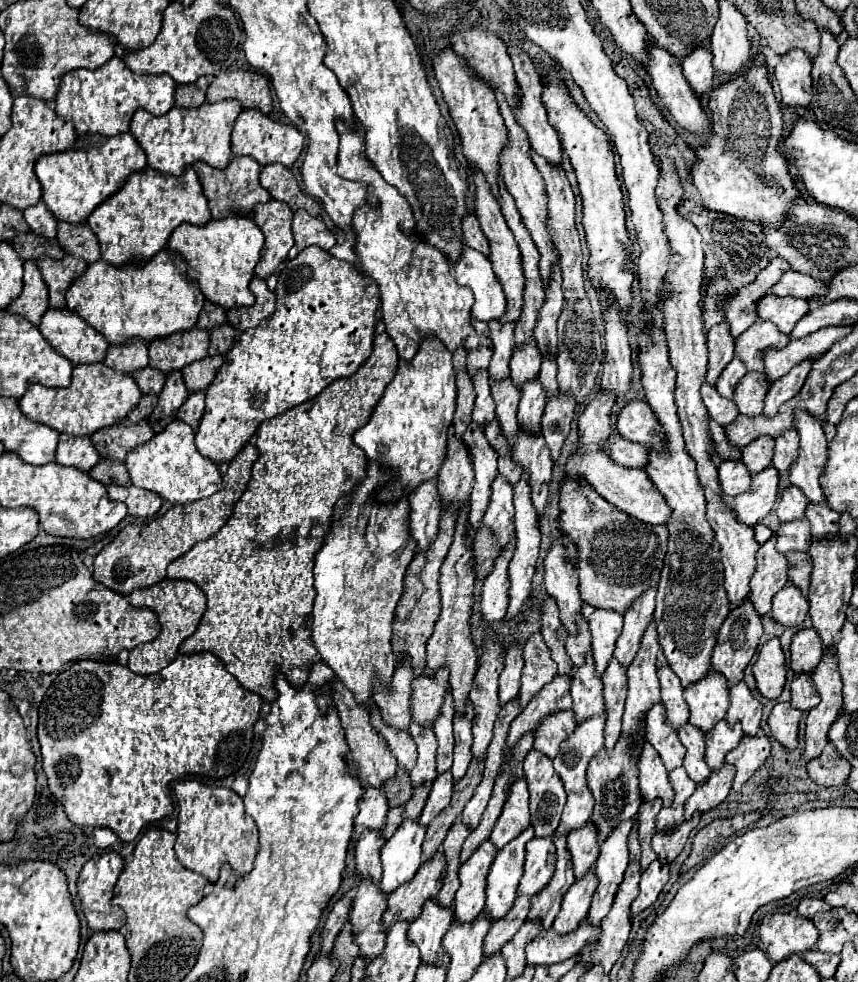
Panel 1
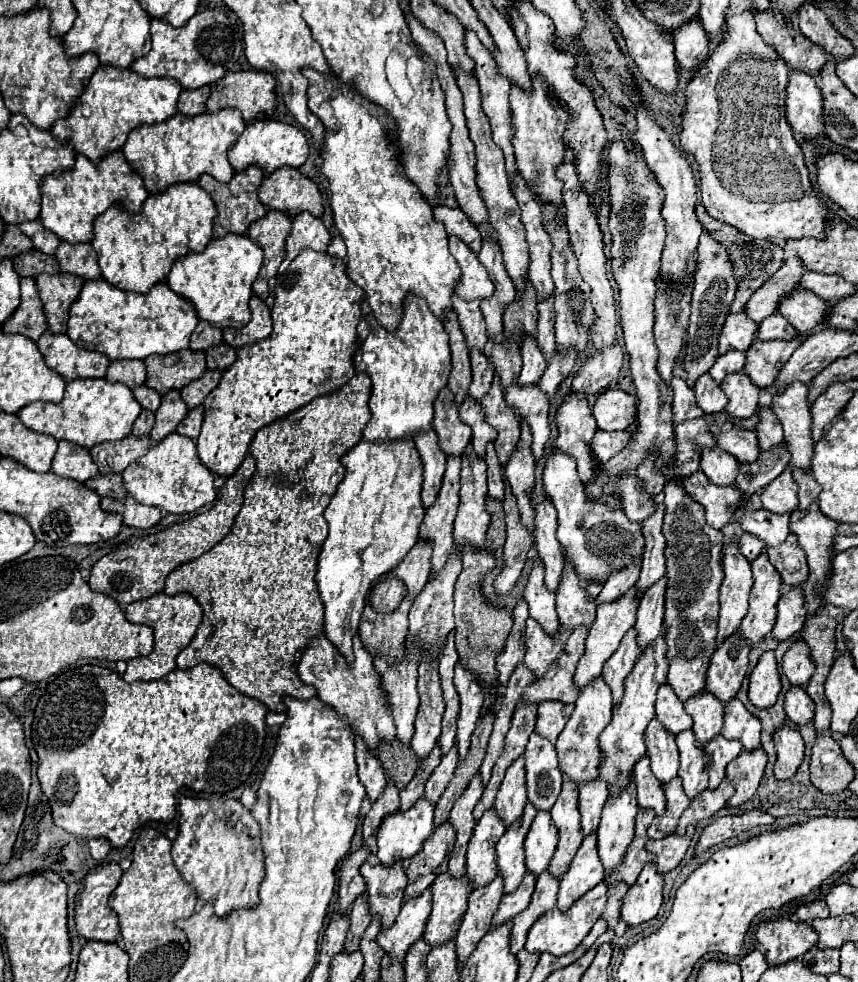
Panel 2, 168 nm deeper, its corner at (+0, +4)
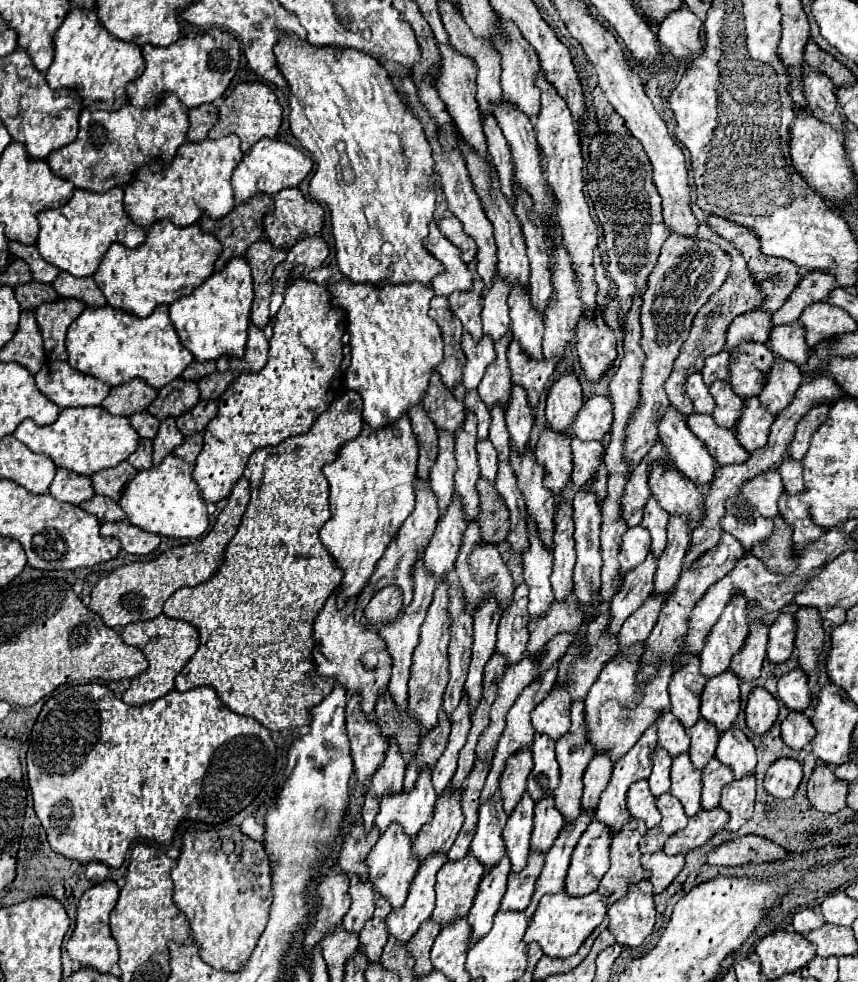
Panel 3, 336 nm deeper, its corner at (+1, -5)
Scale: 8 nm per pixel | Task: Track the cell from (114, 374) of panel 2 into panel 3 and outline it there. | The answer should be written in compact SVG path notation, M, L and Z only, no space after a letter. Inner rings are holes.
M127 381L125 385L117 385L117 389L109 391L109 397L101 403L113 415L129 417L135 411L143 411L157 397L157 389L149 389L143 381Z

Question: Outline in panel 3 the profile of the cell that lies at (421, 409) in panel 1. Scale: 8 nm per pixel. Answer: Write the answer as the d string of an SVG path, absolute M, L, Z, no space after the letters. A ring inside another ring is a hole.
M343 279L339 283L329 285L333 305L345 309L347 313L347 331L351 335L351 365L345 371L347 387L355 389L363 397L363 419L371 429L379 431L385 425L399 421L399 417L407 415L407 411L419 405L425 397L425 389L429 389L429 377L443 361L443 337L437 323L427 315L429 301L433 297L433 289L425 289L421 283L409 285L353 285Z

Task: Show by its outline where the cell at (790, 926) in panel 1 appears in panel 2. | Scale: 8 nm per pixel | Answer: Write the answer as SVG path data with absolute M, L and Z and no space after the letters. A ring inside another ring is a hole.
M788 918L762 922L756 930L756 938L764 946L766 962L770 966L780 966L796 960L818 942L818 934L810 924Z

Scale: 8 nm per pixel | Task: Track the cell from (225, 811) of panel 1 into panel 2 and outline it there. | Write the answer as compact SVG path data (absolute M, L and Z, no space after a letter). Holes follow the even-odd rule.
M208 796L208 798L180 798L178 838L172 842L172 860L182 878L194 886L196 896L202 902L214 904L216 916L226 916L240 908L252 908L258 904L258 888L264 880L264 852L260 844L260 826L254 816L234 798Z

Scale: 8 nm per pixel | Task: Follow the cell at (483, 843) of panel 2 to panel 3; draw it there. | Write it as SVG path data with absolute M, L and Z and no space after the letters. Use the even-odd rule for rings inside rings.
M499 793L479 807L479 821L471 841L471 855L485 867L485 871L493 869L493 865L497 865L497 861L501 861L501 857L505 855L501 837L505 821L507 815L501 807Z

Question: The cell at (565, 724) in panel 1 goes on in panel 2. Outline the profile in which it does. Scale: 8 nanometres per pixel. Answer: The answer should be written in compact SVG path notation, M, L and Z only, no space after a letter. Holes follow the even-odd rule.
M548 700L538 704L538 720L536 720L536 732L540 736L546 736L552 744L556 742L558 734L566 726L566 720L570 718L570 712L574 710L574 704L564 704L558 700Z

